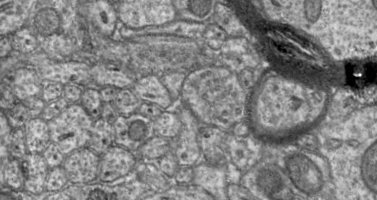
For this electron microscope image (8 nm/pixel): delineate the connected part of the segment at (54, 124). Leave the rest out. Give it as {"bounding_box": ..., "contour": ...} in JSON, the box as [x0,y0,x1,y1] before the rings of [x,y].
{"bounding_box":[48,103,94,156],"contour":[[[71,103],[48,123],[50,142],[65,156],[88,146],[94,120],[80,103]]]}

